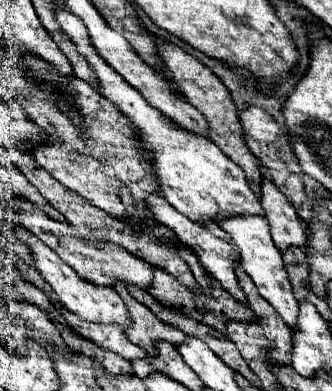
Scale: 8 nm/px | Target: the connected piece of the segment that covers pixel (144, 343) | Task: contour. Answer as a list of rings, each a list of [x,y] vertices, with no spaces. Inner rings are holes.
[[[113,286],[117,290],[117,294],[121,294],[123,302],[127,304],[127,310],[131,314],[131,326],[129,330],[123,330],[127,334],[127,338],[137,344],[139,348],[147,350],[149,354],[155,354],[155,346],[153,340],[167,340],[171,344],[181,344],[185,342],[187,334],[181,334],[181,330],[177,330],[175,326],[169,326],[167,322],[161,322],[155,314],[151,314],[151,310],[143,304],[139,304],[125,286]]]

